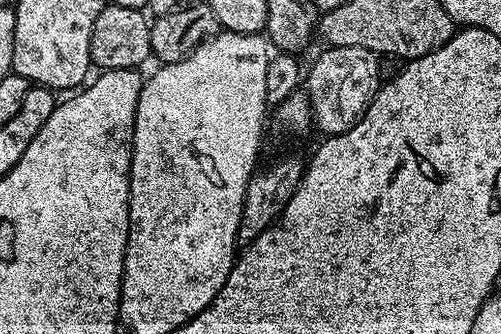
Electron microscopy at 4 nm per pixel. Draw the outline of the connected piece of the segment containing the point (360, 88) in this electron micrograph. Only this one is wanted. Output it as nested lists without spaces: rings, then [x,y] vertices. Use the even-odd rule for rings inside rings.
[[[327,46],[305,74],[305,93],[311,101],[311,117],[324,135],[344,134],[365,116],[369,104],[381,85],[379,78],[380,55],[369,48],[356,46]]]

